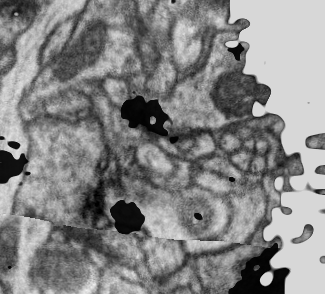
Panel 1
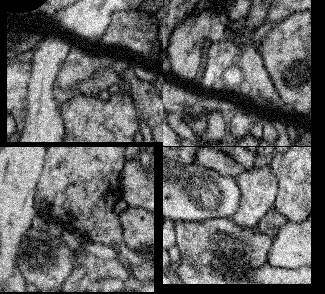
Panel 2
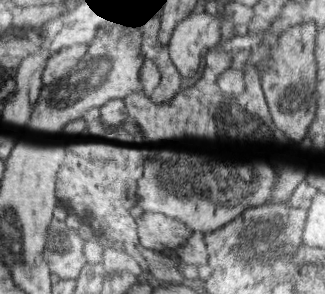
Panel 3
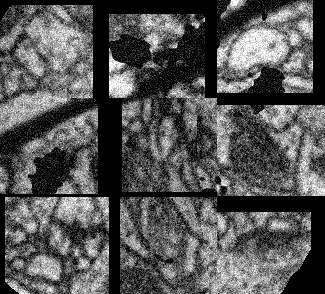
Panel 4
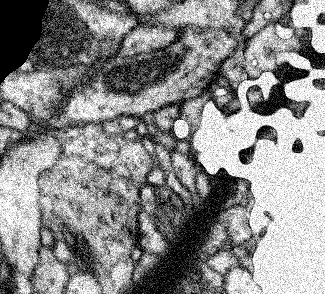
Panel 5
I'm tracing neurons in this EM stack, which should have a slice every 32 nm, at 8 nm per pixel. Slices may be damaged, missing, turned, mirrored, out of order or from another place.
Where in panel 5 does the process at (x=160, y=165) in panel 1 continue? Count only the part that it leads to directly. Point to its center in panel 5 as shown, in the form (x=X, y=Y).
(x=185, y=169)

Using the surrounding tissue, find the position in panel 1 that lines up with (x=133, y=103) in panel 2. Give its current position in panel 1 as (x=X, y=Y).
(x=103, y=130)

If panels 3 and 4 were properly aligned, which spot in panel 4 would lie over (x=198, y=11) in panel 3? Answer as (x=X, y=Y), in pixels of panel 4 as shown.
(x=283, y=33)

